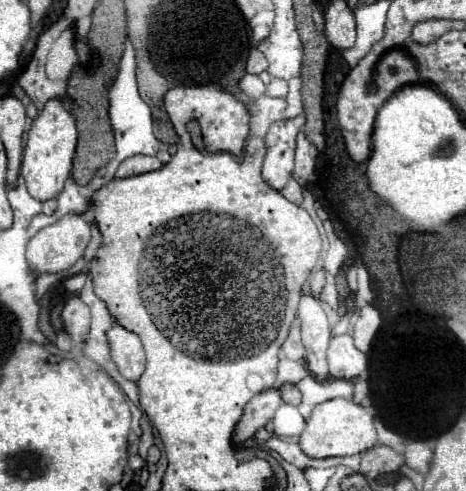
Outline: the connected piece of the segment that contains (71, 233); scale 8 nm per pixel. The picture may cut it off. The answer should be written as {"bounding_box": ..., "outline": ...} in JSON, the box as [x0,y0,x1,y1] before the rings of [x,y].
{"bounding_box":[27,213,91,273],"outline":[[[67,213],[63,215],[57,223],[41,229],[27,245],[27,261],[37,273],[59,273],[75,265],[79,257],[83,257],[85,247],[91,239],[91,229],[89,223],[85,221],[83,215],[77,213]]]}

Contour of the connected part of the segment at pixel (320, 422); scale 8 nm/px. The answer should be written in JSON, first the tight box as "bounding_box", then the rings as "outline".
{"bounding_box":[299,399,377,459],"outline":[[[331,399],[323,401],[313,409],[313,413],[307,417],[307,425],[299,437],[299,447],[305,455],[313,459],[325,459],[325,457],[345,457],[363,453],[377,443],[377,431],[373,417],[365,411],[365,407],[349,401],[349,399]]]}

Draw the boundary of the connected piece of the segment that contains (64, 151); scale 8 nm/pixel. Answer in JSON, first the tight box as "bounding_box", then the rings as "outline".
{"bounding_box":[21,99,77,201],"outline":[[[51,99],[45,109],[37,115],[29,137],[25,145],[25,155],[23,155],[23,165],[21,165],[21,177],[25,179],[25,185],[37,201],[47,201],[59,197],[63,191],[63,185],[71,173],[71,159],[75,153],[75,143],[77,143],[77,129],[75,129],[75,119],[71,113],[65,111],[63,103],[57,99]]]}

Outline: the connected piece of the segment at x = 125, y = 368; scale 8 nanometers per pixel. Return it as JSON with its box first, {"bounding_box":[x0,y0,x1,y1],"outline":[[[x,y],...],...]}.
{"bounding_box":[107,321,145,381],"outline":[[[113,321],[113,327],[107,331],[107,343],[111,347],[111,359],[115,361],[119,373],[125,377],[125,379],[131,379],[131,381],[137,381],[145,369],[145,353],[143,353],[143,345],[141,345],[141,339],[137,333],[133,331],[127,331],[123,325],[119,325],[117,321]]]}

